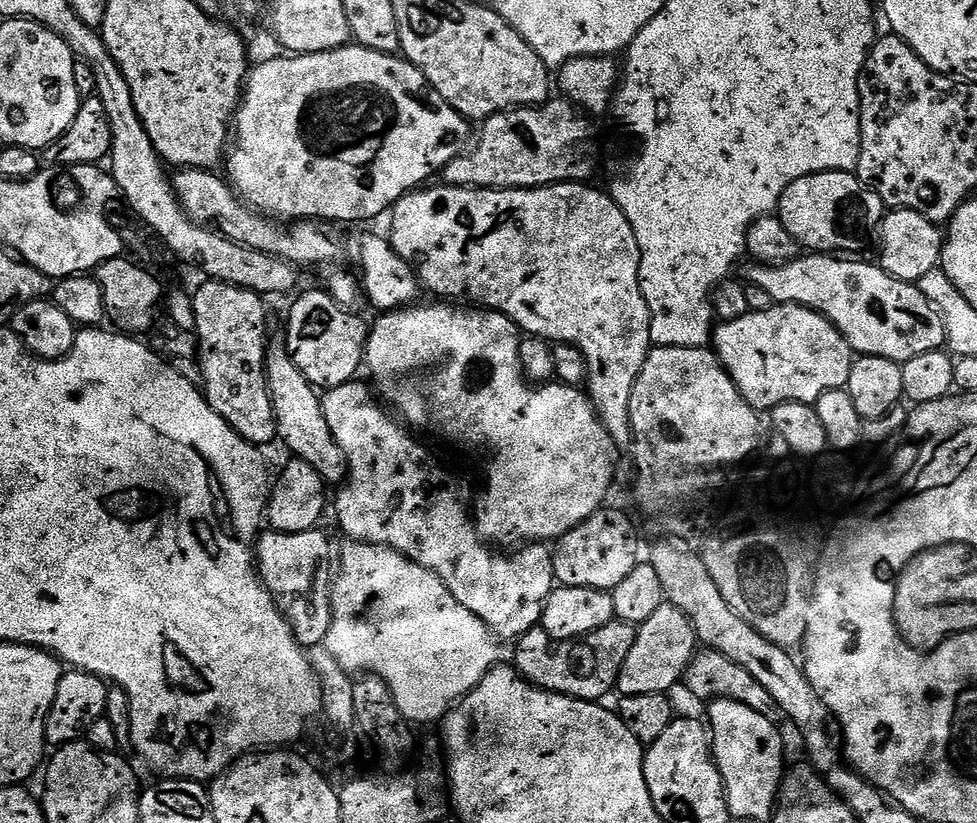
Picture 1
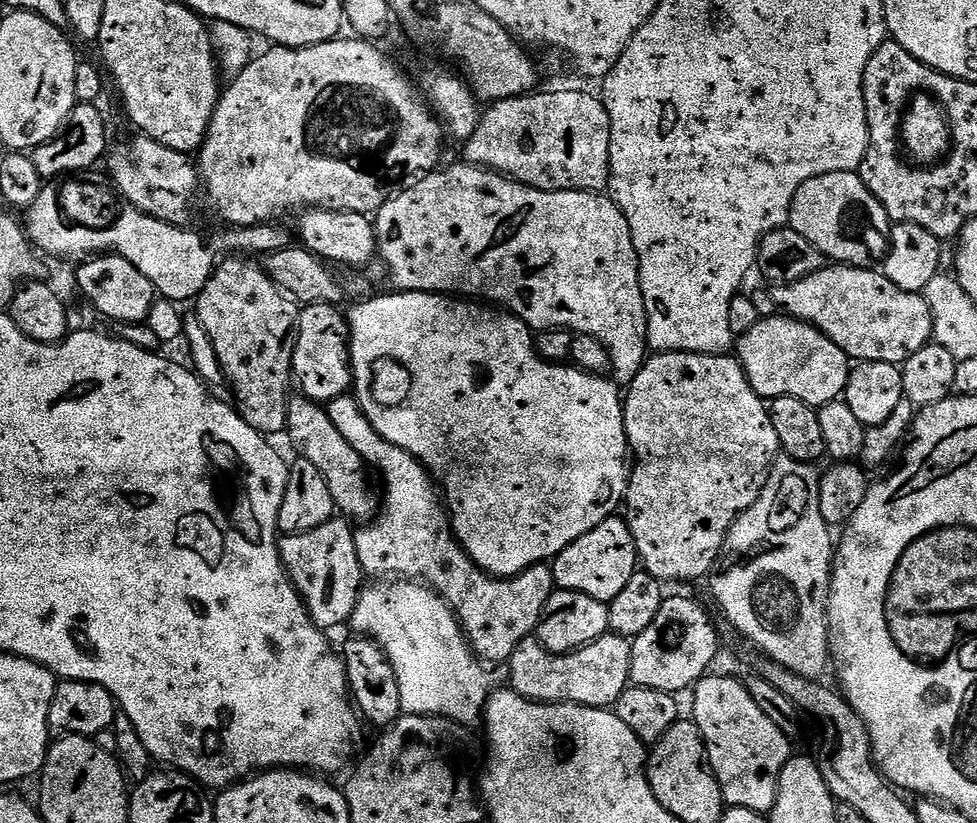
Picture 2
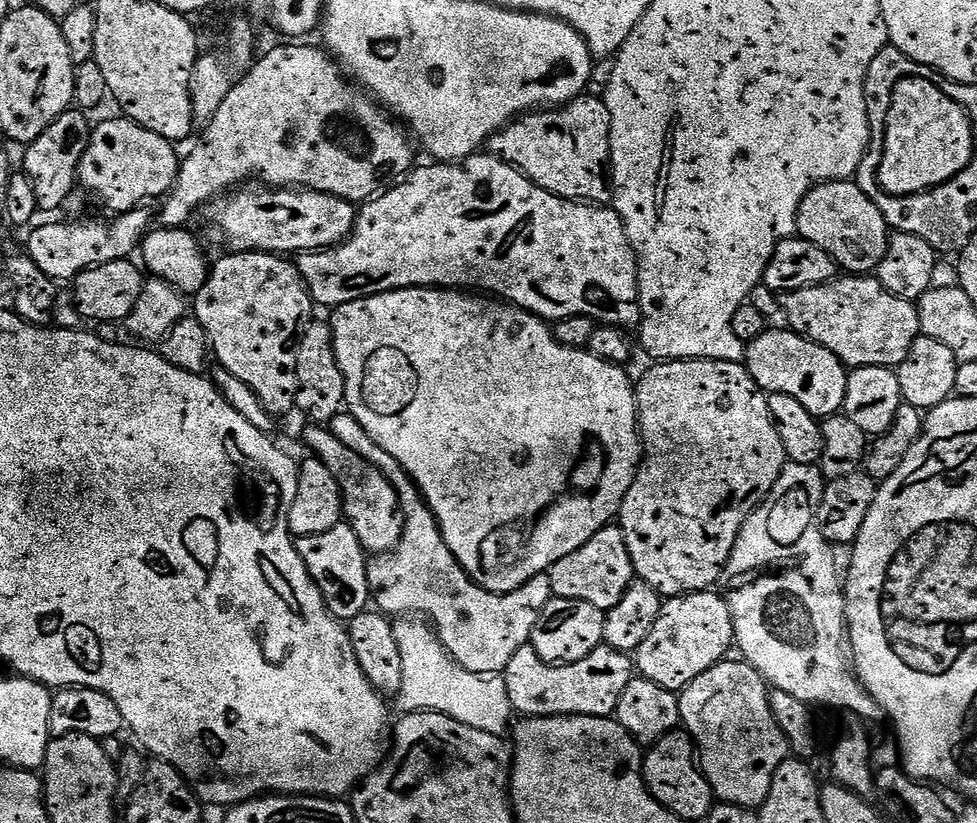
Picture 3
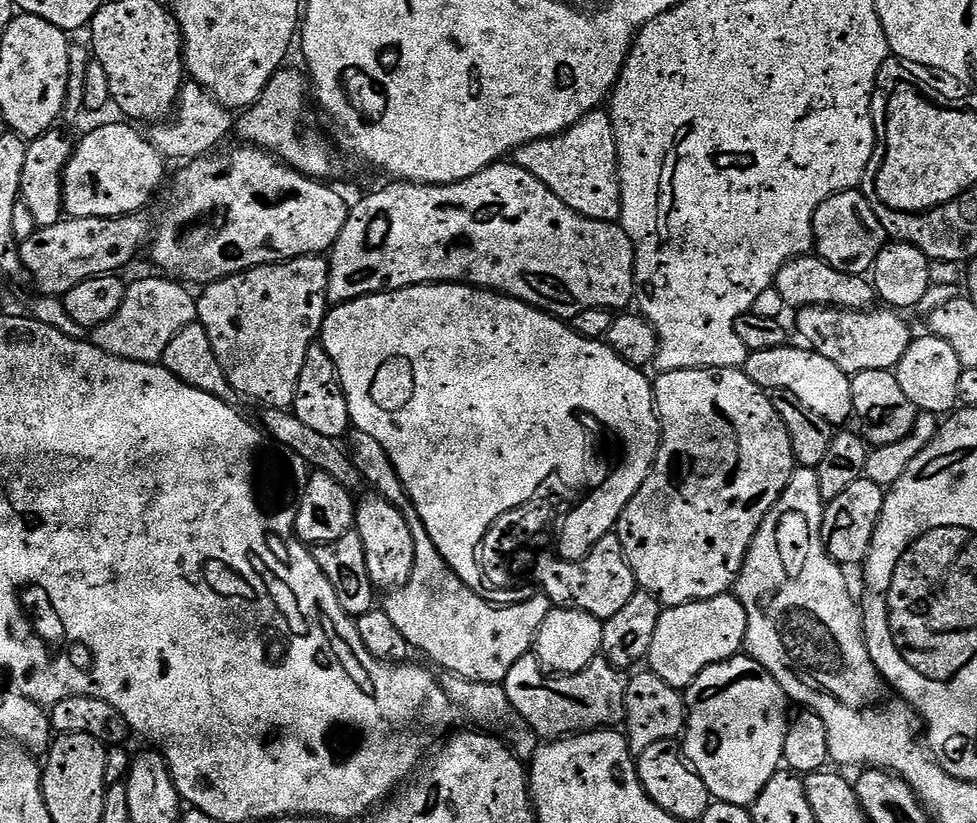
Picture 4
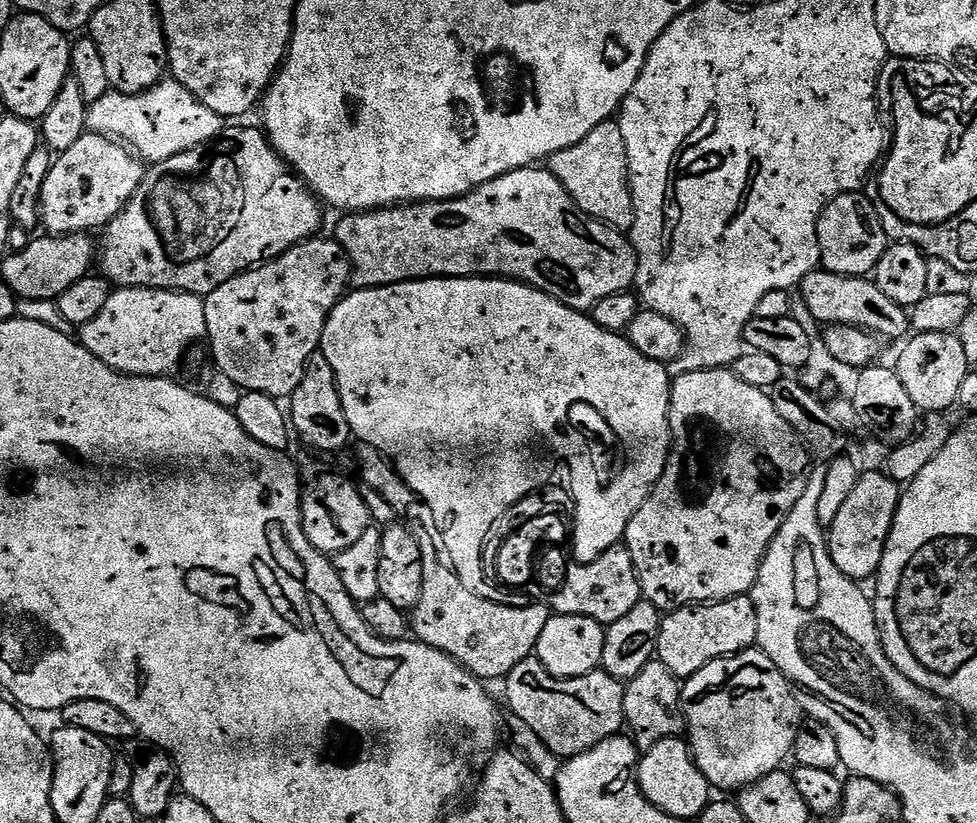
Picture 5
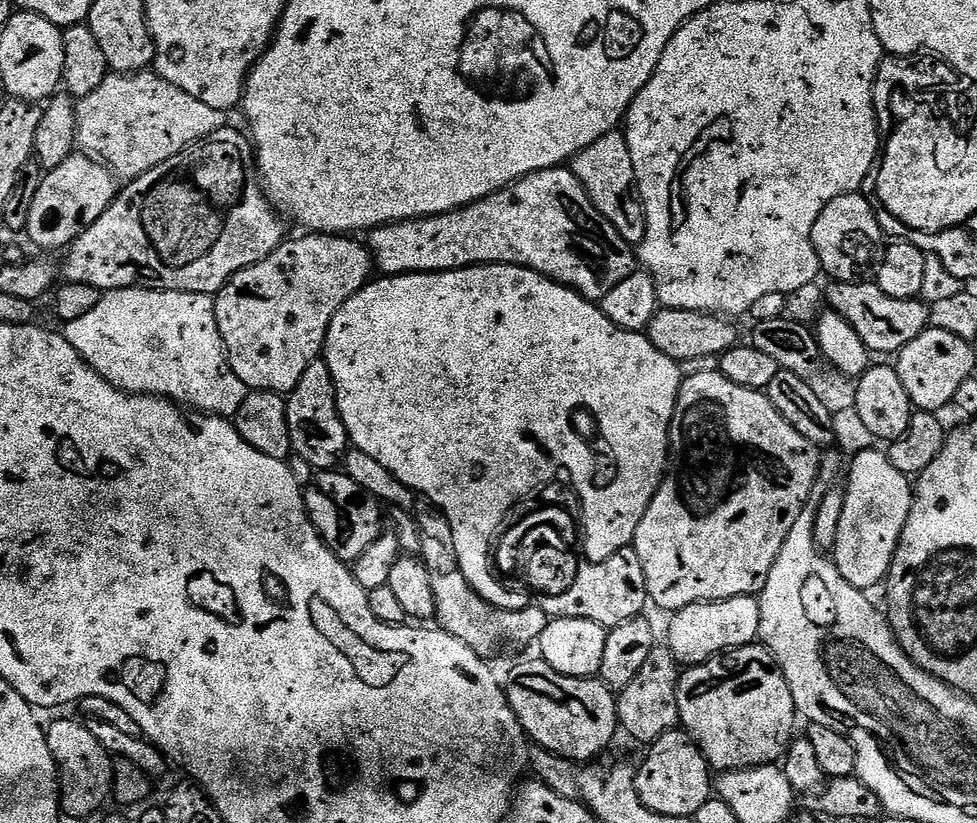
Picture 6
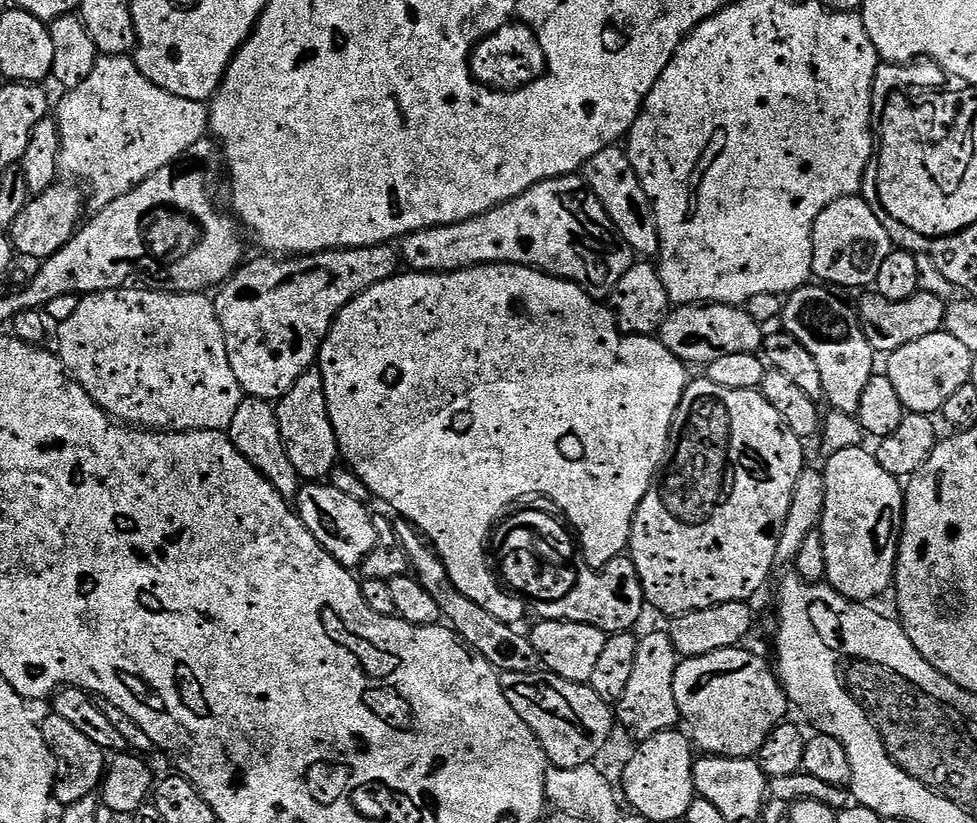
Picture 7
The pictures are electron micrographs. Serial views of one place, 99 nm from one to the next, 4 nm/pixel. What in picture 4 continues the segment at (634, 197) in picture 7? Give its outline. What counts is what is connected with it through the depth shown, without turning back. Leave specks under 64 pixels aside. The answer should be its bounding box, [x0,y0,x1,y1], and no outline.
[514,111,620,221]

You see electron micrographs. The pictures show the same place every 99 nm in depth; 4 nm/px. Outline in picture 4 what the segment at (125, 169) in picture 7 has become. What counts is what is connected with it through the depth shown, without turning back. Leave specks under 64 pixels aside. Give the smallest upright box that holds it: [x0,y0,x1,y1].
[150,82,234,162]

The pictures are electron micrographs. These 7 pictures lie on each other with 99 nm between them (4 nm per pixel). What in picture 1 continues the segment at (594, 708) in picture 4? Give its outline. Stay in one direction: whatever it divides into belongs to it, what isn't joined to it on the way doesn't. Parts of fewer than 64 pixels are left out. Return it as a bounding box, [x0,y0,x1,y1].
[514,619,637,702]

